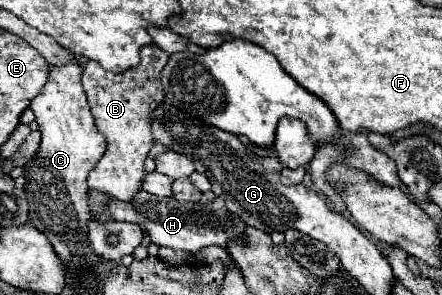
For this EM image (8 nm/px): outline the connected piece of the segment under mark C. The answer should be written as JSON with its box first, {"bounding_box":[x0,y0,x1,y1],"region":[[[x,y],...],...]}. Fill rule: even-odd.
{"bounding_box":[24,59,106,269],"region":[[[72,59],[60,67],[50,67],[46,85],[30,103],[30,109],[36,115],[36,123],[40,125],[42,143],[34,159],[24,165],[24,191],[30,205],[32,225],[48,237],[54,251],[66,265],[86,269],[92,267],[96,259],[100,259],[88,245],[86,237],[86,225],[92,221],[90,209],[86,205],[86,175],[104,155],[106,139],[94,125],[94,115],[88,107],[88,99],[80,83],[80,73],[82,65],[78,59]]]}

